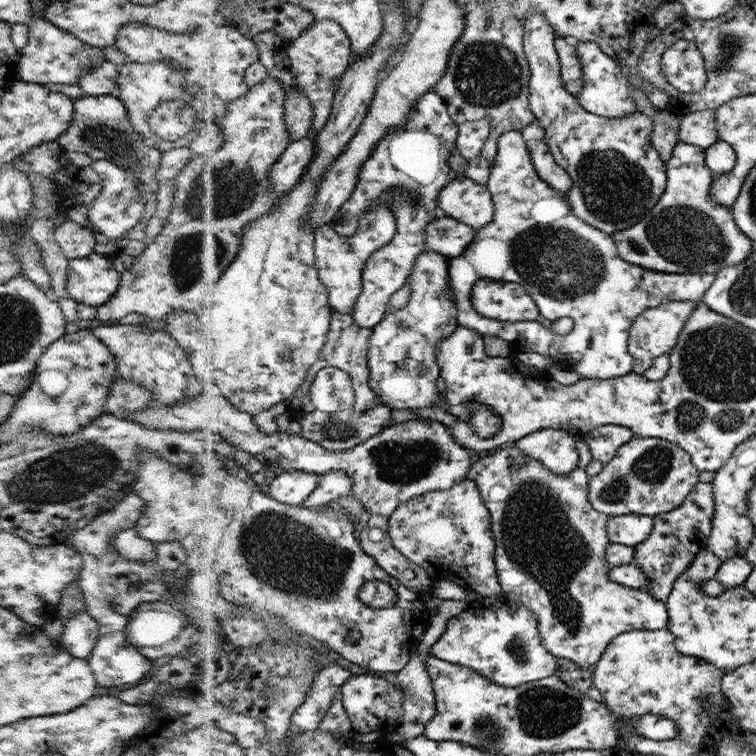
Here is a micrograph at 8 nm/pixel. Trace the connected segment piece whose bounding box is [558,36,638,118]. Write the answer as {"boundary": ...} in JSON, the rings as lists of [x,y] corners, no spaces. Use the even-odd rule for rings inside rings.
{"boundary":[[[558,36],[558,37],[564,37],[568,42],[576,47],[577,55],[579,58],[579,61],[582,65],[582,83],[583,83],[583,89],[576,95],[576,98],[579,100],[579,103],[583,105],[584,109],[587,109],[588,112],[596,113],[598,116],[605,116],[606,118],[622,118],[623,116],[628,116],[629,114],[633,114],[633,112],[637,112],[637,106],[636,102],[632,99],[632,94],[630,93],[630,88],[628,88],[628,81],[627,79],[622,76],[622,70],[620,69],[621,65],[619,64],[619,61],[614,60],[613,57],[608,56],[606,52],[602,52],[600,50],[600,47],[597,44],[594,44],[593,42],[580,42],[579,40],[575,40],[575,38],[572,38],[570,36]]]}

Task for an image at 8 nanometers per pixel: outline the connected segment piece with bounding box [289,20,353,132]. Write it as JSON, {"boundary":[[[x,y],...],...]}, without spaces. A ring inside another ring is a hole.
{"boundary":[[[321,20],[314,23],[304,34],[292,42],[289,55],[293,60],[293,73],[297,84],[308,95],[315,106],[315,127],[322,130],[327,126],[335,109],[336,84],[345,76],[352,65],[353,42],[346,29],[337,20]]]}

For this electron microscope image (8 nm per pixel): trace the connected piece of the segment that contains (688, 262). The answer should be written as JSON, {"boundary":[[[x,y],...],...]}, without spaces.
{"boundary":[[[679,140],[670,160],[665,163],[667,164],[667,184],[662,198],[638,224],[611,235],[617,244],[619,255],[625,261],[656,272],[672,274],[686,272],[700,275],[716,275],[724,267],[748,259],[755,252],[752,246],[753,240],[735,223],[731,207],[725,207],[713,201],[712,184],[715,174],[706,163],[706,150],[698,145],[686,144]]]}

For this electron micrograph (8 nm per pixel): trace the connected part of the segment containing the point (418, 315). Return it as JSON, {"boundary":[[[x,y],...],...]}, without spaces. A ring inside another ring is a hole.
{"boundary":[[[436,251],[425,252],[408,280],[412,294],[406,308],[389,310],[385,319],[373,328],[369,360],[371,386],[392,408],[417,411],[418,408],[443,406],[443,392],[439,386],[443,373],[436,347],[459,327],[460,314],[454,305],[450,269],[450,257]]]}

